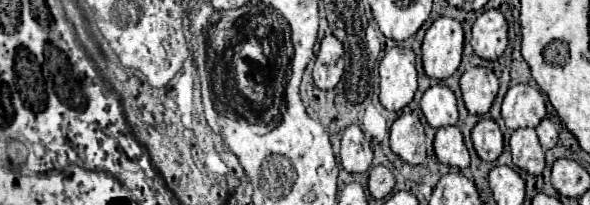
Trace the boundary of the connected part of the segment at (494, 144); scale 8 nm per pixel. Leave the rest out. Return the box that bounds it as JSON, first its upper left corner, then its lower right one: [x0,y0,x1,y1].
[472,119,504,161]

